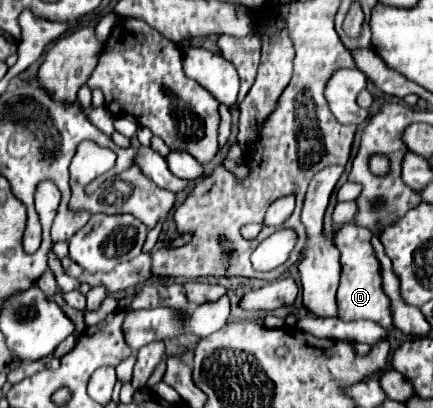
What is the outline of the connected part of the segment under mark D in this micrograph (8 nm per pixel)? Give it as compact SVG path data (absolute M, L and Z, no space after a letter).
M344 225L332 237L334 245L342 253L342 279L338 287L338 309L342 321L358 321L370 319L380 323L384 329L394 329L392 313L390 313L390 299L382 291L382 277L380 277L380 261L372 247L372 233L358 225Z

